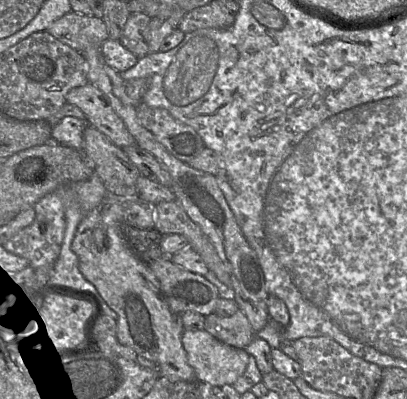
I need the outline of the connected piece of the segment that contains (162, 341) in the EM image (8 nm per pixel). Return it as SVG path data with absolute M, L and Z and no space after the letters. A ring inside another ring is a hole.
M107 194L79 223L71 244L72 251L78 257L79 270L95 286L105 303L117 313L116 337L120 344L156 363L160 376L171 381L195 382L195 371L188 363L182 344L185 330L182 314L169 306L149 265L136 257L123 237L122 198Z

